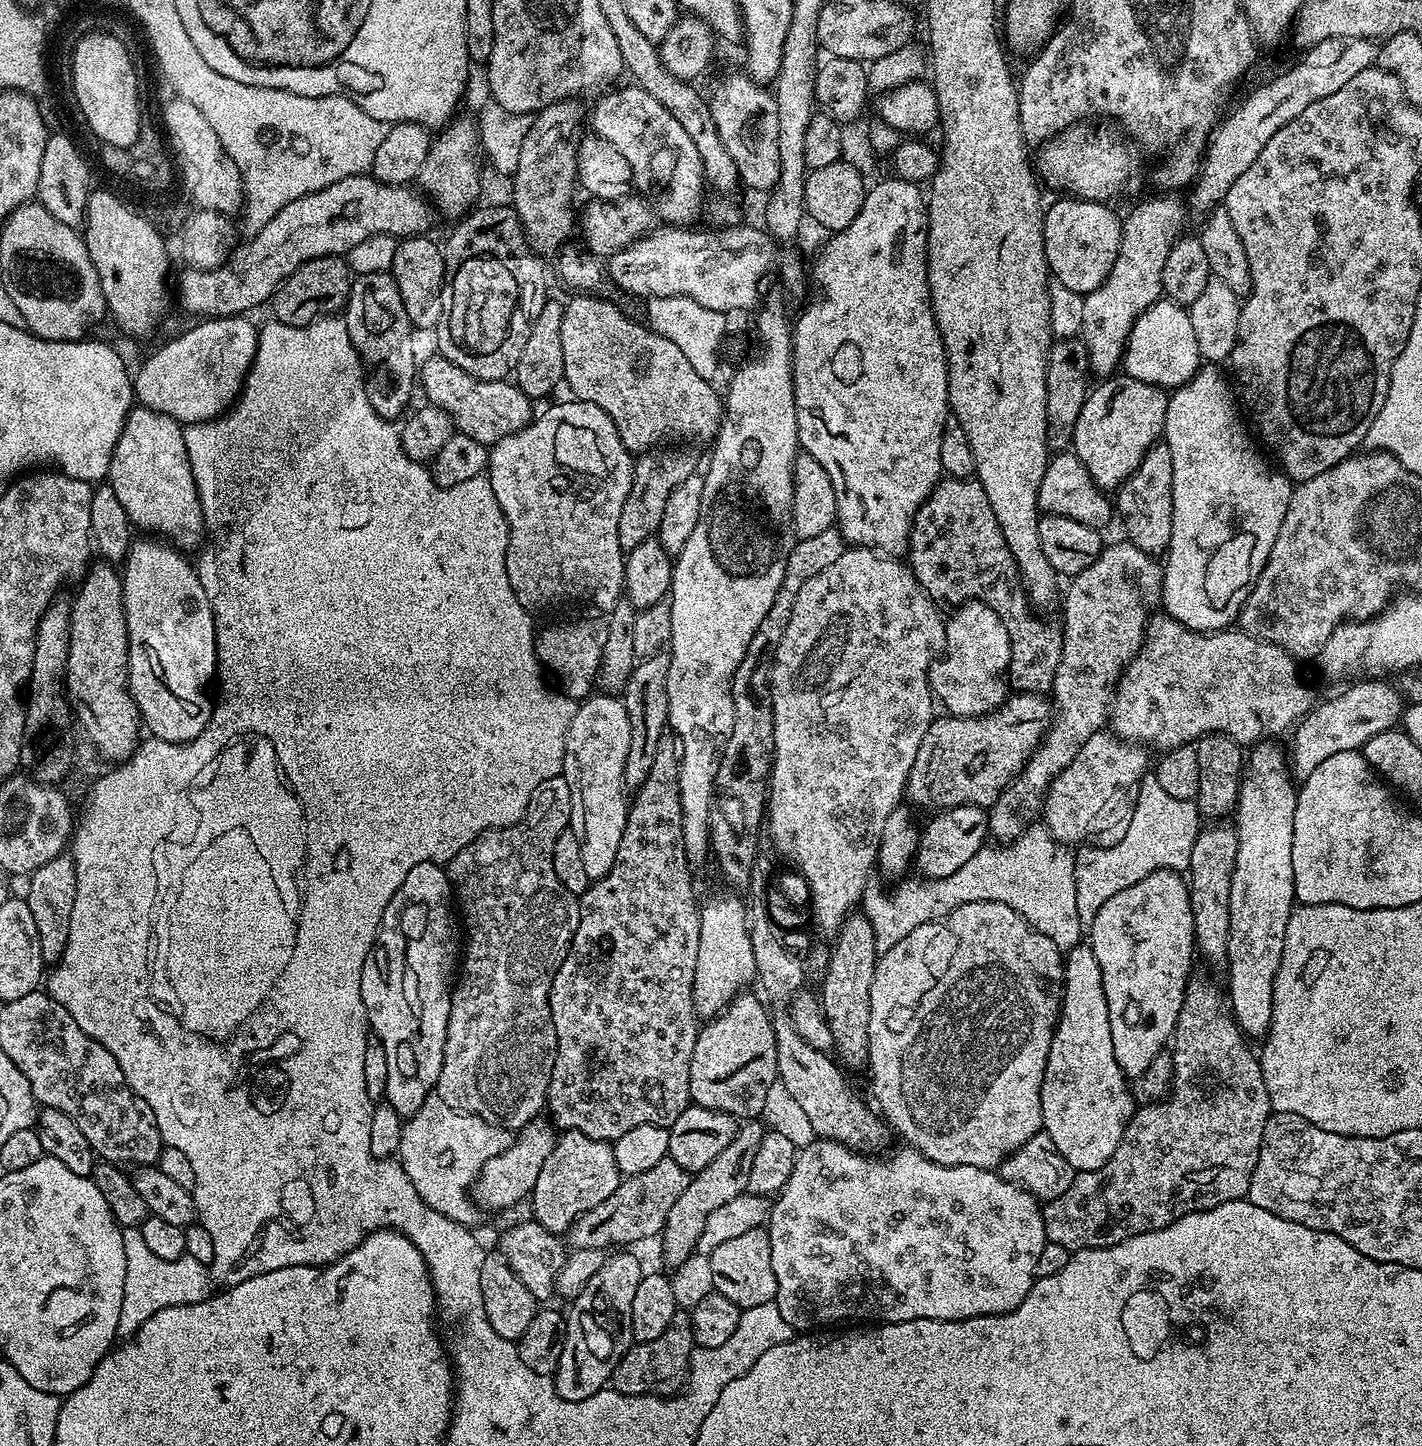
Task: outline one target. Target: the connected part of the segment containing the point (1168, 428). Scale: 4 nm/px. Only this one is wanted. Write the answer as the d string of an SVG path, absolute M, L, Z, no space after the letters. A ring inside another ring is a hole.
M1201 367L1169 395L1162 437L1163 443L1170 446L1170 458L1174 458L1174 530L1162 560L1162 608L1187 631L1209 634L1237 623L1246 598L1256 588L1266 566L1266 558L1270 558L1270 550L1274 550L1274 538L1282 530L1282 518L1286 518L1294 487L1279 467L1271 468L1260 457L1257 441L1248 437L1240 421L1241 409L1233 385L1229 381L1228 385L1216 368Z

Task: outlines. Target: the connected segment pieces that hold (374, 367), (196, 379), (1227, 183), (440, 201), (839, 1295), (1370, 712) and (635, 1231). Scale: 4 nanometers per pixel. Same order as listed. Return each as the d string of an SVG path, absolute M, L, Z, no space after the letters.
M391 271L356 276L342 319L348 327L352 345L367 369L364 389L370 404L387 420L395 421L400 415L403 417L409 407L412 388L414 392L418 384L418 359L412 345L414 329L406 314L406 306L402 306L402 294L398 294Z
M244 314L204 318L181 336L166 341L137 372L135 369L135 399L184 426L223 416L236 403L254 362L258 328L248 319Z
M1331 36L1307 49L1303 56L1304 60L1260 85L1238 108L1232 113L1229 111L1217 123L1202 157L1199 173L1190 188L1193 213L1207 214L1223 205L1230 186L1234 186L1234 182L1238 182L1238 178L1250 170L1254 158L1262 154L1262 146L1266 146L1266 142L1270 142L1270 138L1274 138L1274 134L1278 134L1286 122L1294 122L1294 118L1298 118L1306 106L1319 102L1321 98L1330 98L1330 94L1342 90L1342 86L1346 86L1354 74L1362 74L1362 70L1373 67L1378 60L1378 48L1368 38L1359 40Z
M453 119L433 139L432 148L426 154L426 162L422 162L422 170L415 179L419 191L428 197L435 211L439 215L441 212L442 215L449 216L449 221L452 222L467 216L473 208L477 207L479 200L476 199L480 196L479 160L482 160L480 133L473 121L471 124L468 120L460 119Z
M816 1138L812 1144L799 1149L794 1170L771 1205L766 1231L770 1238L770 1266L774 1266L776 1279L774 1303L778 1310L782 1310L782 1318L790 1322L793 1330L816 1330L821 1326L836 1326L839 1325L836 1324L839 1320L886 1324L911 1320L965 1320L975 1316L1006 1314L1022 1306L1026 1294L1030 1294L1032 1285L1038 1279L1038 1257L1042 1255L1042 1246L1046 1243L1041 1201L1018 1185L1003 1180L999 1171L978 1166L942 1166L909 1146L900 1146L889 1160L876 1159L880 1158L869 1158L837 1140Z
M1364 679L1349 683L1345 692L1340 692L1321 704L1319 701L1295 725L1291 733L1290 772L1297 781L1305 780L1319 764L1326 762L1326 758L1331 758L1333 754L1363 749L1364 744L1374 738L1374 734L1382 734L1388 728L1397 727L1402 716L1402 697L1399 691L1393 685L1391 688L1384 680Z
M671 1158L650 1166L650 1170L642 1170L637 1176L624 1176L619 1186L606 1198L606 1202L598 1202L590 1210L586 1210L566 1233L566 1240L572 1248L603 1248L612 1246L632 1246L635 1240L648 1240L659 1237L664 1231L666 1214L678 1202L682 1190L686 1190L690 1173L678 1166Z

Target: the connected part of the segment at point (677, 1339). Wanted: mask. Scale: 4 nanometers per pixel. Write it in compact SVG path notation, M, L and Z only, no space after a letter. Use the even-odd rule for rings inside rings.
M674 1322L658 1338L648 1342L648 1348L637 1343L640 1352L631 1347L619 1360L615 1367L610 1384L613 1391L626 1393L628 1396L675 1395L687 1381L690 1371L691 1355L694 1347L692 1332L684 1332L684 1328Z

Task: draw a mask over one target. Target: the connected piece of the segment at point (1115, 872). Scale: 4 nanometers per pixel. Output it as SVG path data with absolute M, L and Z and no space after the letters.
M1147 772L1140 780L1124 826L1126 828L1122 836L1114 844L1108 846L1084 844L1075 849L1074 886L1076 886L1078 916L1084 930L1091 927L1103 903L1112 898L1114 894L1118 894L1119 891L1126 889L1128 886L1134 886L1135 882L1140 882L1142 878L1148 877L1159 869L1187 871L1194 842L1197 840L1197 834L1202 827L1202 817L1196 808L1195 801L1171 797L1159 785L1156 774Z

